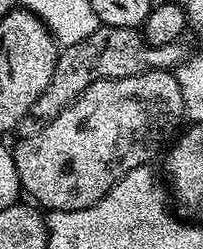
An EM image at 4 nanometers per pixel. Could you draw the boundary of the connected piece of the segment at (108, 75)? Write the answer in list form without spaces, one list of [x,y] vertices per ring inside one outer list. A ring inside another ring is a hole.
[[[98,26],[91,37],[79,41],[75,45],[64,48],[57,56],[55,73],[51,73],[51,81],[47,89],[35,101],[29,115],[19,121],[16,134],[21,139],[39,133],[44,123],[50,123],[63,109],[67,109],[83,94],[88,87],[100,79],[118,79],[119,77],[135,77],[144,71],[168,71],[176,69],[185,62],[187,50],[184,42],[155,45],[145,38],[140,30],[131,27]]]

